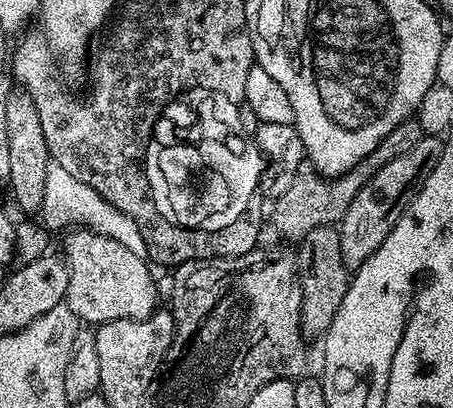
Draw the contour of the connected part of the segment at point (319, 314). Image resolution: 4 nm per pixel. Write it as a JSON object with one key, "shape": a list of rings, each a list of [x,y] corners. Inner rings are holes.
{"shape":[[[322,226],[313,228],[300,241],[299,258],[297,257],[297,269],[299,271],[299,283],[302,286],[302,316],[300,326],[304,335],[318,337],[332,323],[332,318],[345,298],[345,292],[350,286],[351,274],[344,260],[341,259],[341,240],[338,229],[335,226]]]}

